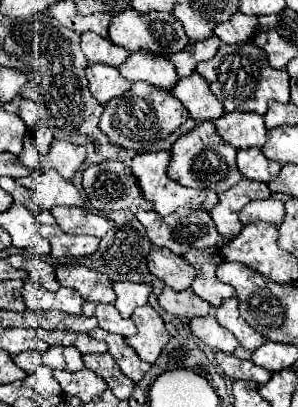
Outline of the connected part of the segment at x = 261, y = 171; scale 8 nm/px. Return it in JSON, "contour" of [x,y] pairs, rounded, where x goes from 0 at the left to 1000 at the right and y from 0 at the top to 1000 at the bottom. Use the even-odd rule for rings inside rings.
{"contour":[[[872,364],[799,369],[799,418],[832,442],[859,442],[859,447],[899,452],[906,442],[919,442],[933,432],[940,413],[946,413],[946,403],[913,398],[893,383],[879,383]]]}

